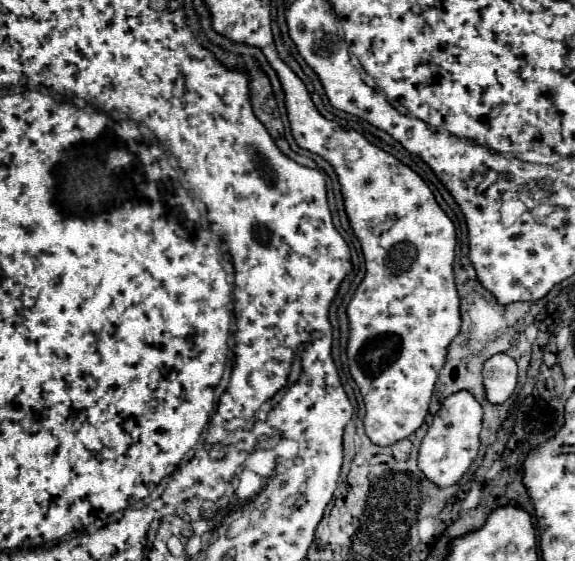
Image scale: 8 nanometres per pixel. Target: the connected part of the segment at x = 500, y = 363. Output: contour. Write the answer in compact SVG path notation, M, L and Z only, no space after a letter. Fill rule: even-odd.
M497 353L483 367L483 385L491 403L503 403L517 385L517 363L507 353Z

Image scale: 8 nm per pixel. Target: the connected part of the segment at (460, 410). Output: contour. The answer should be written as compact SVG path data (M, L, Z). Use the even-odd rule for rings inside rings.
M461 389L453 395L449 395L441 409L437 411L433 425L429 427L425 439L421 441L419 449L419 469L437 485L437 487L449 487L455 485L463 473L469 469L473 459L479 451L479 433L481 433L481 405L475 399L475 395L467 389Z

